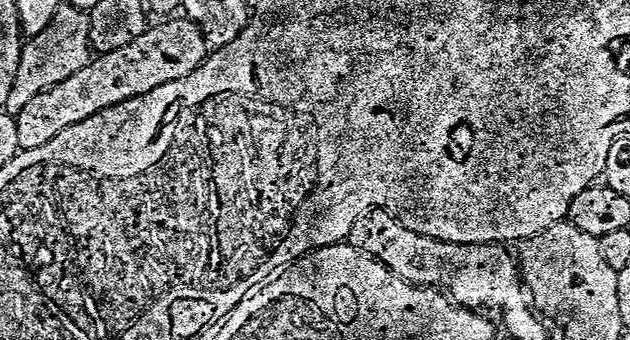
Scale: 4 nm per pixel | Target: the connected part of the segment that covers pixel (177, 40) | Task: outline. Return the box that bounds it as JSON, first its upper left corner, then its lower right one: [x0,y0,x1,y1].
[16,18,208,152]

